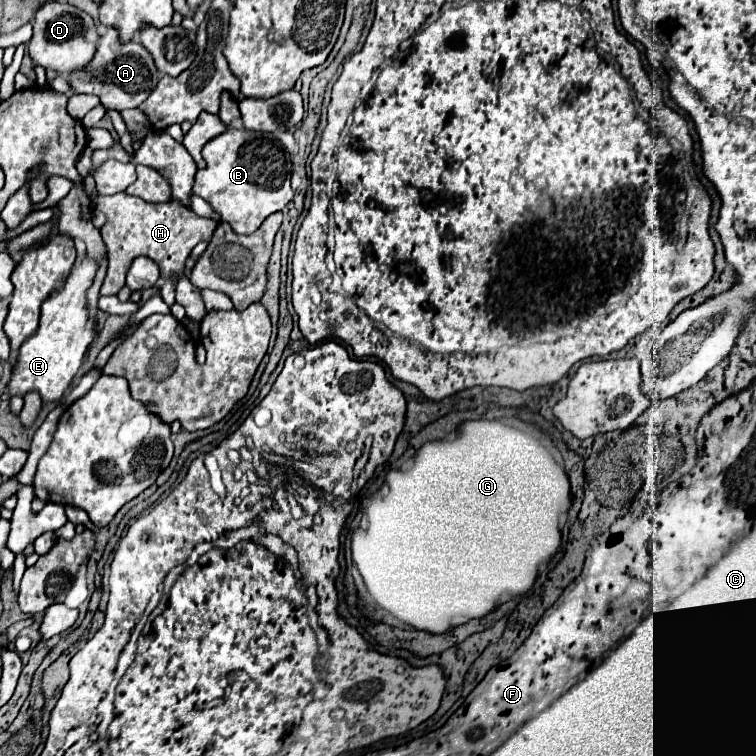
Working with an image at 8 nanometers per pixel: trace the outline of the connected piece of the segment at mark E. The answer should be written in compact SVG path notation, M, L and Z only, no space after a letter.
M86 257L80 263L80 267L74 267L70 271L64 289L52 293L42 303L40 327L36 335L26 339L18 351L16 365L12 367L12 375L6 385L8 395L24 397L30 391L38 391L42 403L58 403L62 399L72 377L78 373L82 365L86 347L94 339L94 325L86 311L86 289L92 285L94 273L96 273L96 263Z

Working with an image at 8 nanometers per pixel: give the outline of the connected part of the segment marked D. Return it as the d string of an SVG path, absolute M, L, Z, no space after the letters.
M48 1L40 9L40 13L36 13L32 25L34 25L34 35L28 43L28 51L36 65L58 71L62 75L68 75L76 69L84 69L84 65L88 65L88 61L92 61L100 35L96 29L98 27L96 21L86 11L82 11L70 3Z

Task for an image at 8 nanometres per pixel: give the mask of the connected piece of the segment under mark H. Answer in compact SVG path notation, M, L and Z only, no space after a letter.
M116 193L116 195L98 195L94 199L94 207L100 209L106 215L106 223L102 231L102 239L108 247L108 273L106 279L102 283L100 295L116 295L124 285L126 285L126 273L132 265L132 261L140 255L148 255L150 259L154 259L160 267L160 275L164 281L168 281L170 277L178 277L176 281L176 303L180 303L186 309L186 315L190 319L202 321L202 317L206 315L206 307L200 299L198 289L190 283L188 275L184 273L186 267L186 259L190 255L190 251L200 243L200 241L210 241L212 233L218 225L218 221L208 219L208 217L200 217L196 215L190 207L180 205L180 201L170 199L166 203L144 203L140 197L128 195L124 193Z

